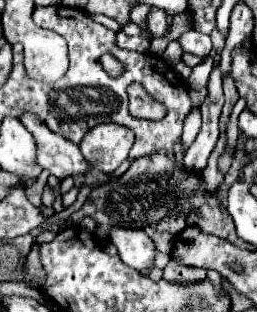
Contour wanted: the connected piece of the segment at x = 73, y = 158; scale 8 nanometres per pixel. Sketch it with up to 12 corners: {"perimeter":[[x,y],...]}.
{"perimeter":[[21,116],[37,140],[37,160],[57,180],[87,176],[79,146]]}

